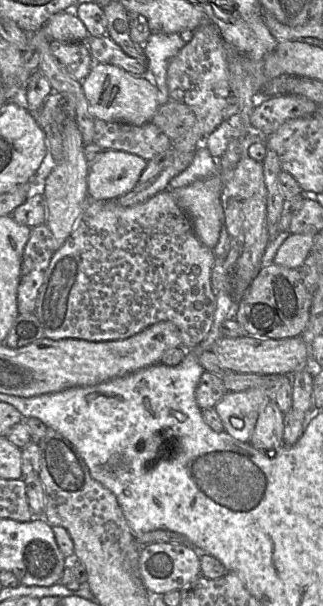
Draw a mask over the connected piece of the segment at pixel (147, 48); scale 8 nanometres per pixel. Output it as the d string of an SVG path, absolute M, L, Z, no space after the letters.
M179 33L151 34L142 46L146 56L148 76L156 85L161 102L170 101L168 89L168 67L172 59L186 45Z

